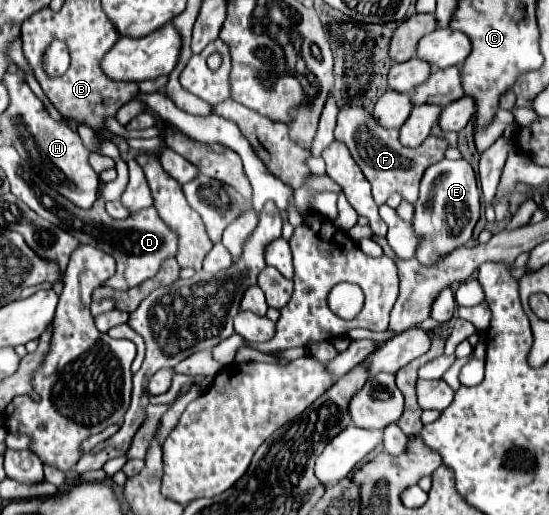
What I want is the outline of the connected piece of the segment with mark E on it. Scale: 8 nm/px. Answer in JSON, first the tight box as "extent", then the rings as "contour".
{"extent":[413,159,479,265],"contour":[[[441,159],[439,163],[431,165],[421,179],[419,199],[415,203],[413,233],[419,239],[415,259],[421,265],[435,265],[445,255],[449,255],[451,251],[455,251],[457,247],[465,245],[471,239],[477,219],[479,219],[479,189],[473,167],[465,159],[459,161]]]}

